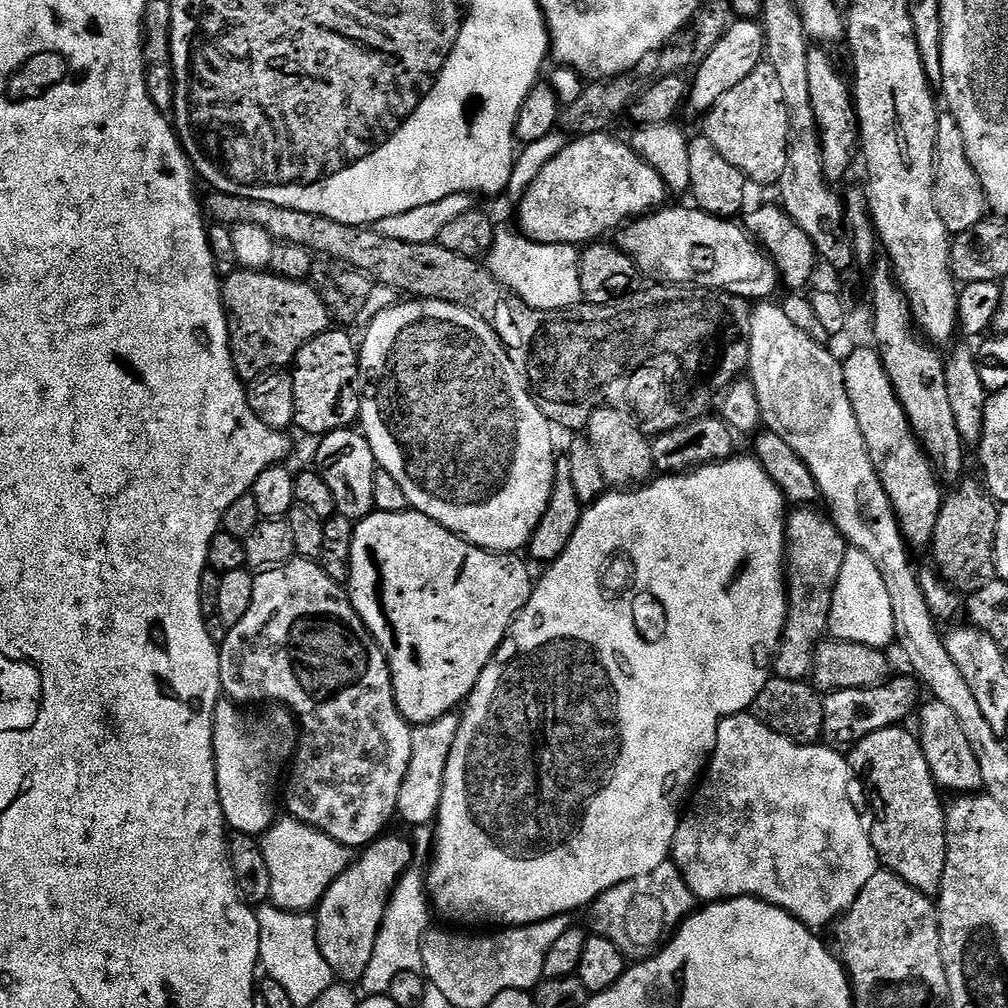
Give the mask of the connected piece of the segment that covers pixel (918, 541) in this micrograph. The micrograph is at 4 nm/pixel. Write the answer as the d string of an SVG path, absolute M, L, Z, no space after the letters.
M868 346L868 348L856 348L848 357L843 357L842 367L844 369L844 385L846 386L846 394L850 398L850 406L854 406L854 418L858 418L858 430L862 430L862 438L866 442L866 450L870 454L870 462L874 466L874 470L878 474L878 478L882 482L882 486L886 490L886 494L890 498L892 508L896 511L896 521L900 523L900 532L904 539L908 541L913 549L924 548L927 549L934 538L934 526L938 526L938 514L940 513L940 505L942 503L942 489L941 481L938 479L936 469L933 468L931 462L928 461L928 455L924 453L920 443L917 442L916 436L912 433L912 427L908 421L906 410L902 410L902 406L898 402L898 394L894 394L894 386L890 382L890 378L886 374L886 370L882 366L880 356L877 354L875 347Z

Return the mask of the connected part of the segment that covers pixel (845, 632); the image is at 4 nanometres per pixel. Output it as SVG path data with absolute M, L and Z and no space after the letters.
M849 547L846 558L842 562L842 574L838 574L838 582L834 590L834 598L830 606L830 618L828 619L828 632L833 640L845 640L846 642L854 642L862 646L870 646L871 648L887 649L887 644L890 645L895 641L896 631L894 630L894 609L890 607L890 594L886 590L886 582L882 582L882 574L878 574L878 566L874 566L874 562L870 562L870 558L866 558L866 554L862 554L862 550L854 547Z

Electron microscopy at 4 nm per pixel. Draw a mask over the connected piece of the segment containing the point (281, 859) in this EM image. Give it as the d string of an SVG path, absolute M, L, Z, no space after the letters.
M280 818L259 837L260 849L270 869L270 900L287 912L311 913L321 898L330 890L354 856L345 844L334 842L324 832L312 828L300 820Z

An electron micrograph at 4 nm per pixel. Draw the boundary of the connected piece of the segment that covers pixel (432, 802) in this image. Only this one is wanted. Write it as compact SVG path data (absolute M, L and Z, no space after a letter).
M449 714L429 724L418 724L410 738L410 770L402 782L396 807L399 819L408 824L431 825L440 815L442 786L446 782L446 762L450 762L450 750L454 750L454 738L458 738L460 716Z

